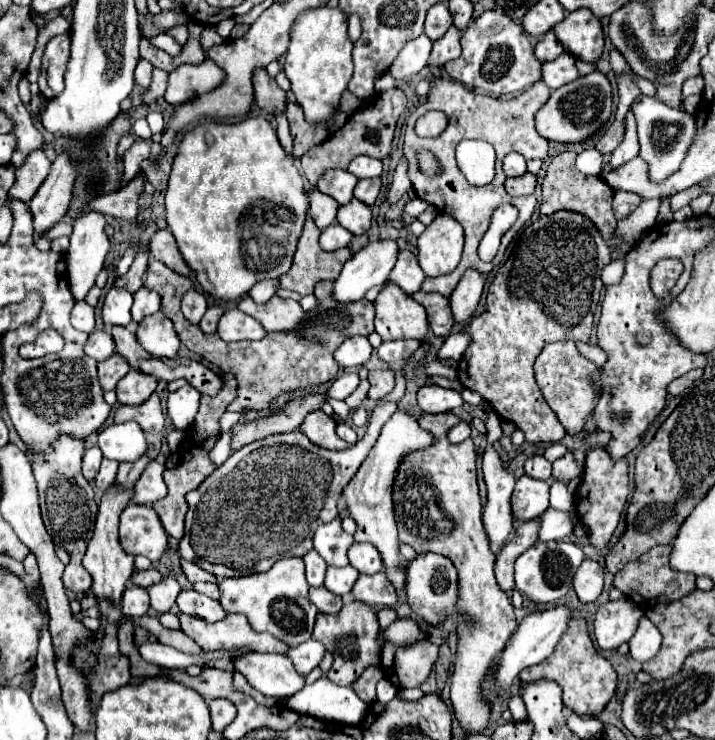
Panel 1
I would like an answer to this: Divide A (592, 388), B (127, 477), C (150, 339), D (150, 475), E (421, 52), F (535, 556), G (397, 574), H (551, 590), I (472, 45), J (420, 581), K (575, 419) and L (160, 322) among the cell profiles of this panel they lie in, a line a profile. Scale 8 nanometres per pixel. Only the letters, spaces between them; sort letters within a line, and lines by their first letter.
A K
B
C L
D
E
F H
G
I
J

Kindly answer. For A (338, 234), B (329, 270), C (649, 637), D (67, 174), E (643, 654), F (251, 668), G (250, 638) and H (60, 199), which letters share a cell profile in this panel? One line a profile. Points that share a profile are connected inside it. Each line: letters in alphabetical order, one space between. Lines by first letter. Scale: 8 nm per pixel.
A
B
C E
D H
F
G

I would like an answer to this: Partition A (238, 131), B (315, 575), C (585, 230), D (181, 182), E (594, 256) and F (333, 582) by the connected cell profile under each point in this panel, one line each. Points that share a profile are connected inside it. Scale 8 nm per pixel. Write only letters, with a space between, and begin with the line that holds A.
A D
B
C E
F

